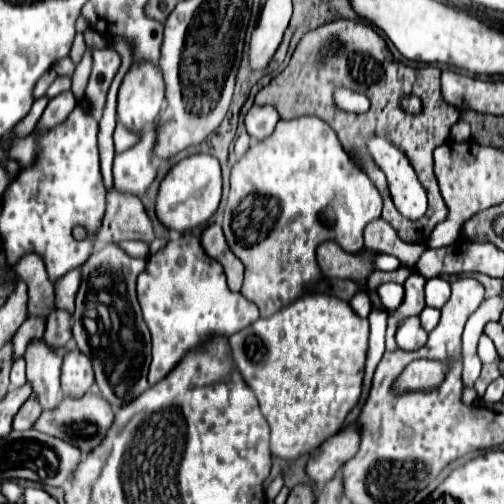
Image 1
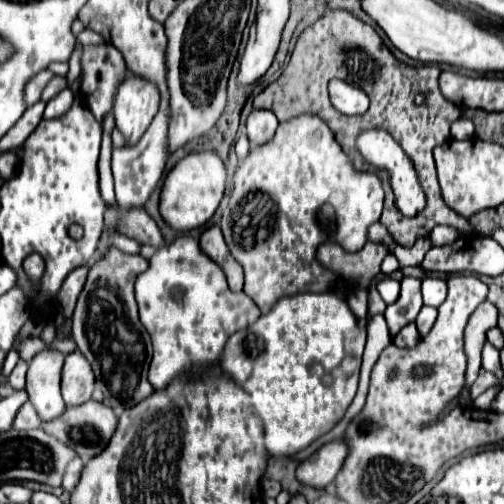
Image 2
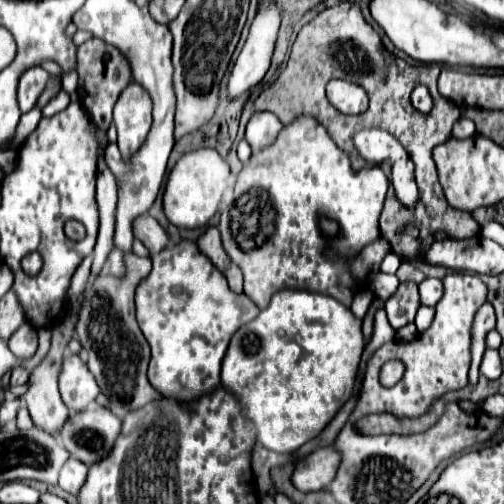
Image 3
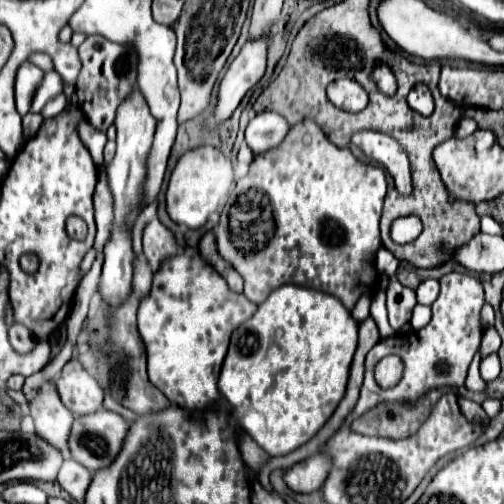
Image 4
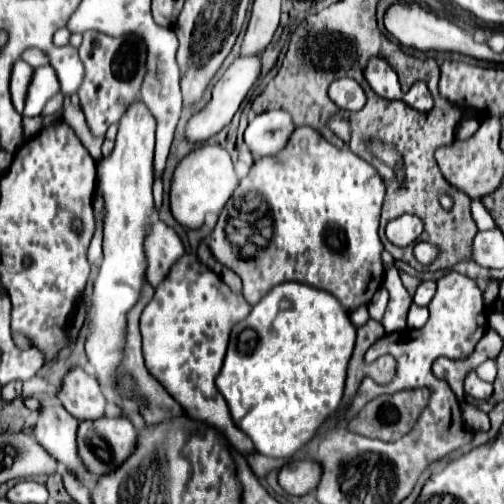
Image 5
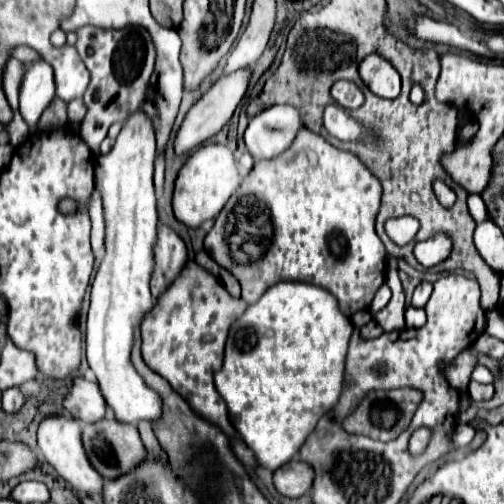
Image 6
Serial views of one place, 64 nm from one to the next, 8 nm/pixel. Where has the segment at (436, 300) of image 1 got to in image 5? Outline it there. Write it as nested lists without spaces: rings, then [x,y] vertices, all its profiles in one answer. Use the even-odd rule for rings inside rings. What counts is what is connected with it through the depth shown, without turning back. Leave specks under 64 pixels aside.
[[[426,280],[426,282],[422,282],[422,284],[418,286],[418,290],[416,290],[416,294],[414,294],[414,302],[416,302],[418,306],[428,306],[434,294],[436,294],[436,282],[434,282],[434,280]]]

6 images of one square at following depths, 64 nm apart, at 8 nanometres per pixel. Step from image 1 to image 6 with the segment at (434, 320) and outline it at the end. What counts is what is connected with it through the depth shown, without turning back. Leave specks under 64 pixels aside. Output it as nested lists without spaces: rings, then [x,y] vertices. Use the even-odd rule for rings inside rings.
[[[410,306],[410,308],[406,310],[406,326],[408,326],[408,328],[420,328],[420,326],[424,326],[424,322],[426,322],[426,312],[424,312],[424,308],[414,308],[414,306]]]

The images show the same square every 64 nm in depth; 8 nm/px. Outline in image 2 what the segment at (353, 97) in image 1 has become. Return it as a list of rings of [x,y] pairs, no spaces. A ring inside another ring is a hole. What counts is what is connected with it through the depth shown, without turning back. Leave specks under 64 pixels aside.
[[[340,80],[330,82],[330,98],[332,98],[332,104],[340,112],[366,112],[368,110],[368,96],[360,88],[354,88]]]

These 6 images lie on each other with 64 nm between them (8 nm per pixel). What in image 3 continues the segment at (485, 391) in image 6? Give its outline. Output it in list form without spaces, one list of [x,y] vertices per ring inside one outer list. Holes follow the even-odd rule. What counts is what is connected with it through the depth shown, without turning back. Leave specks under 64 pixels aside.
[[[484,302],[482,308],[476,312],[472,325],[472,343],[471,343],[471,364],[468,372],[468,381],[470,384],[478,382],[478,368],[480,368],[480,360],[482,354],[486,350],[486,334],[490,328],[496,326],[496,316],[494,316],[494,308],[490,302]]]

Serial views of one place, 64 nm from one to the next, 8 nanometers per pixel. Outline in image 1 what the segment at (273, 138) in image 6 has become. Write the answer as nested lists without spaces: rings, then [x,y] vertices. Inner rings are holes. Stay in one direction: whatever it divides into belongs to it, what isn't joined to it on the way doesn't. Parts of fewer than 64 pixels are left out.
[[[254,104],[250,108],[250,112],[246,114],[246,130],[252,136],[252,140],[264,140],[274,132],[278,120],[280,120],[280,116],[278,116],[276,108]]]

